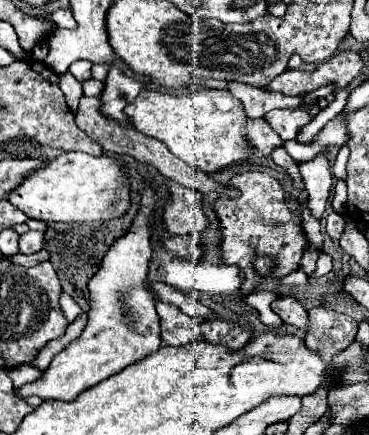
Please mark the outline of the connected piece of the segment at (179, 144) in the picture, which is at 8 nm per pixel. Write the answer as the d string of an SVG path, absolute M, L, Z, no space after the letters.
M143 89L137 95L137 99L125 107L125 113L129 115L133 127L139 133L163 141L175 157L183 159L189 167L199 169L203 173L213 173L229 163L267 157L273 147L281 147L283 143L283 139L267 125L265 119L249 119L243 109L243 103L237 97L233 97L227 89L201 89L187 95L169 95L161 91Z

